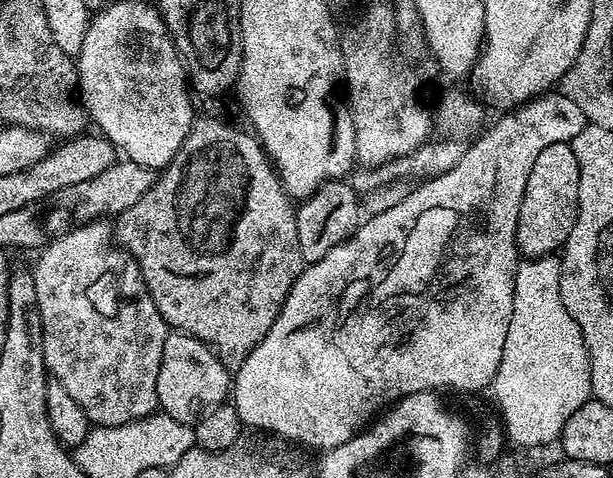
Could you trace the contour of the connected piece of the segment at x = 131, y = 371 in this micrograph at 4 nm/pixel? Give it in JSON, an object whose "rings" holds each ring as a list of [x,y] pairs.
{"rings":[[[107,219],[90,220],[77,223],[69,227],[61,236],[56,236],[47,241],[39,249],[36,264],[34,263],[34,287],[38,290],[38,314],[42,318],[42,346],[44,347],[44,364],[48,368],[51,379],[55,383],[66,386],[66,391],[86,410],[89,421],[93,425],[120,426],[126,422],[141,420],[144,416],[151,416],[157,411],[158,405],[158,366],[162,362],[162,346],[166,346],[169,334],[167,322],[158,314],[158,306],[154,306],[154,298],[150,298],[150,290],[146,290],[146,282],[142,278],[140,268],[135,260],[123,248],[113,243],[114,228]]]}

